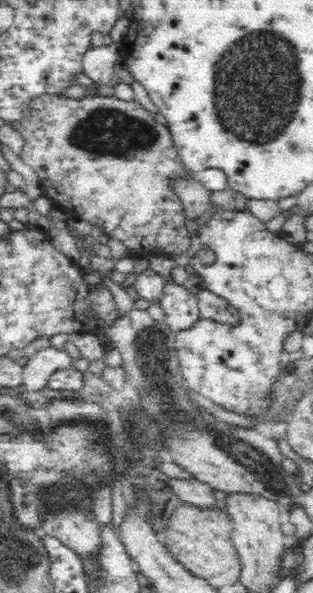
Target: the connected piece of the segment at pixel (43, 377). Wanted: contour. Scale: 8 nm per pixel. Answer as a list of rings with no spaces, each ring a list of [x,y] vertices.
[[[54,346],[40,349],[22,367],[23,384],[26,385],[27,391],[38,391],[46,387],[52,374],[72,367],[73,362],[66,350]]]

